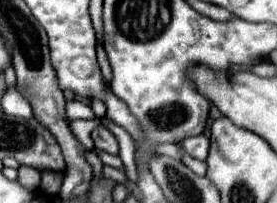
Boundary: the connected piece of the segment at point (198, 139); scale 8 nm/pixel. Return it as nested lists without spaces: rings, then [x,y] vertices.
[[[203,133],[183,139],[183,147],[195,159],[207,159],[207,155],[209,155],[209,139]]]

